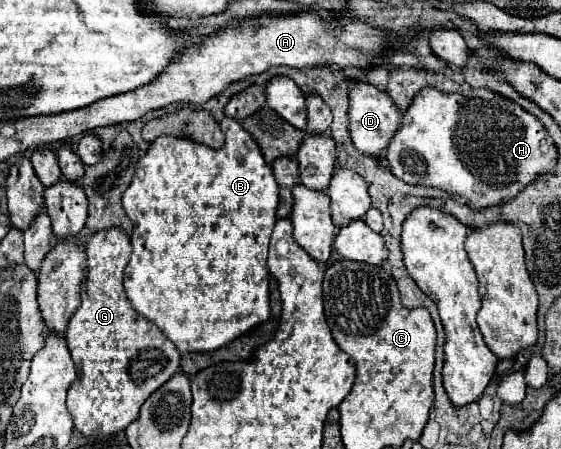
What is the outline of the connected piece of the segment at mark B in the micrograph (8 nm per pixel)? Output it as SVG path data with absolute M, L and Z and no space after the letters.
M224 118L222 120L222 130L226 134L226 144L220 150L212 150L204 144L192 142L188 138L172 138L172 136L160 136L156 138L148 152L138 160L136 172L132 178L132 184L122 196L122 206L126 216L134 224L132 232L132 258L124 270L124 288L126 296L132 304L132 308L148 318L152 324L156 324L168 340L176 344L176 348L184 354L188 352L214 352L228 342L236 340L238 336L246 334L250 328L266 322L270 318L270 301L269 301L269 277L270 272L266 266L266 256L268 256L270 245L270 234L276 222L276 204L278 204L278 184L274 180L274 175L270 165L264 162L262 152L258 144L244 132L244 128L234 120L234 118Z

